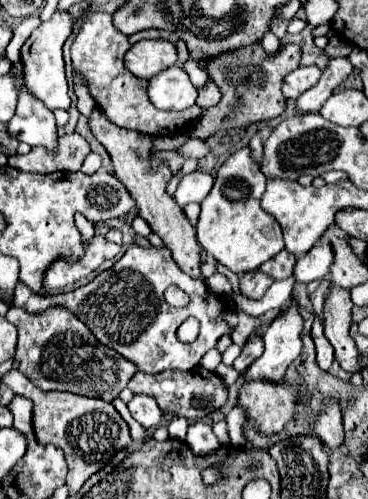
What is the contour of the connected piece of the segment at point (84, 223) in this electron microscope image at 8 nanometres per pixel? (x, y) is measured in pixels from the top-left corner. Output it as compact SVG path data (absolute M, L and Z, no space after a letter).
M81 213L75 215L75 223L81 233L83 243L86 244L95 234L93 224Z

